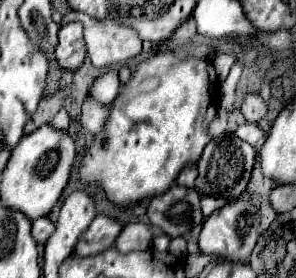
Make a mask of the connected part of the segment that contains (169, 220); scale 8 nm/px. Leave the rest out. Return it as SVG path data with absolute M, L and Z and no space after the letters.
M172 185L170 191L150 201L148 217L152 225L160 227L170 237L186 235L204 221L200 199L202 197L196 189Z

